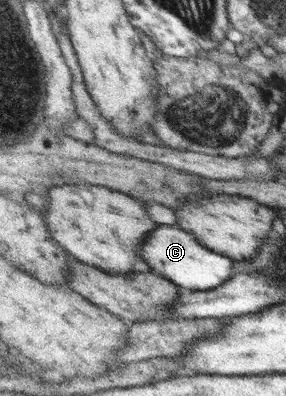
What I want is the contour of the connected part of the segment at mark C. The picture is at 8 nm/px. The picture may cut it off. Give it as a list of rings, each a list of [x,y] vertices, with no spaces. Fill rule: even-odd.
[[[158,225],[158,227],[150,232],[151,240],[147,240],[142,244],[143,258],[146,263],[152,268],[152,272],[162,277],[167,277],[175,284],[179,285],[183,290],[191,291],[209,291],[214,288],[221,287],[227,279],[230,279],[237,272],[245,270],[244,261],[239,261],[229,258],[226,254],[215,252],[214,249],[207,248],[201,241],[197,240],[194,233],[187,232],[175,225]]]

